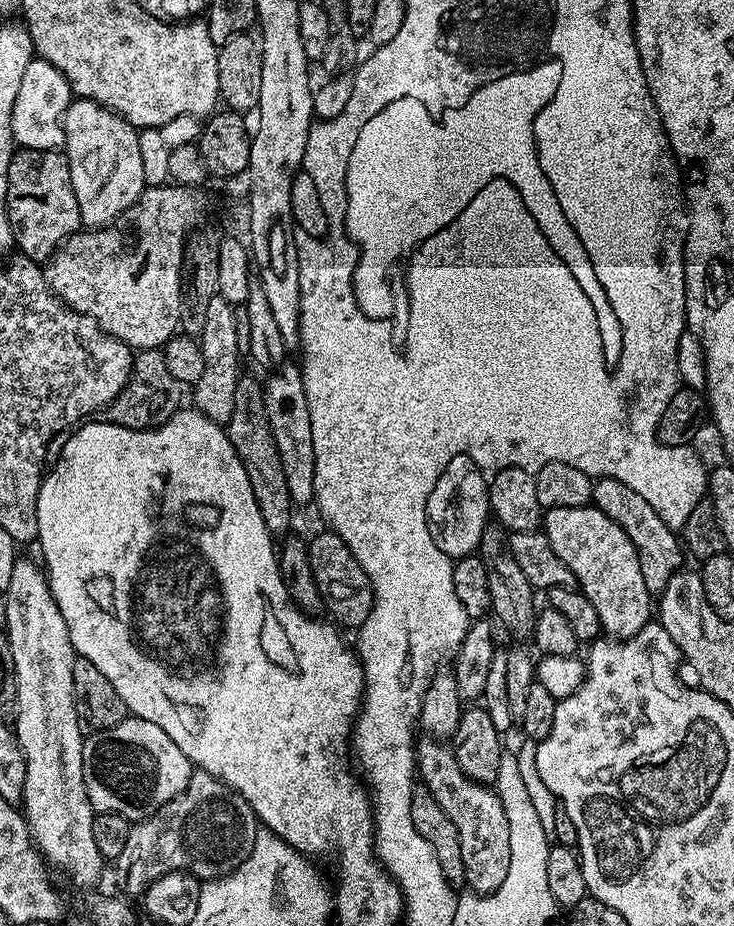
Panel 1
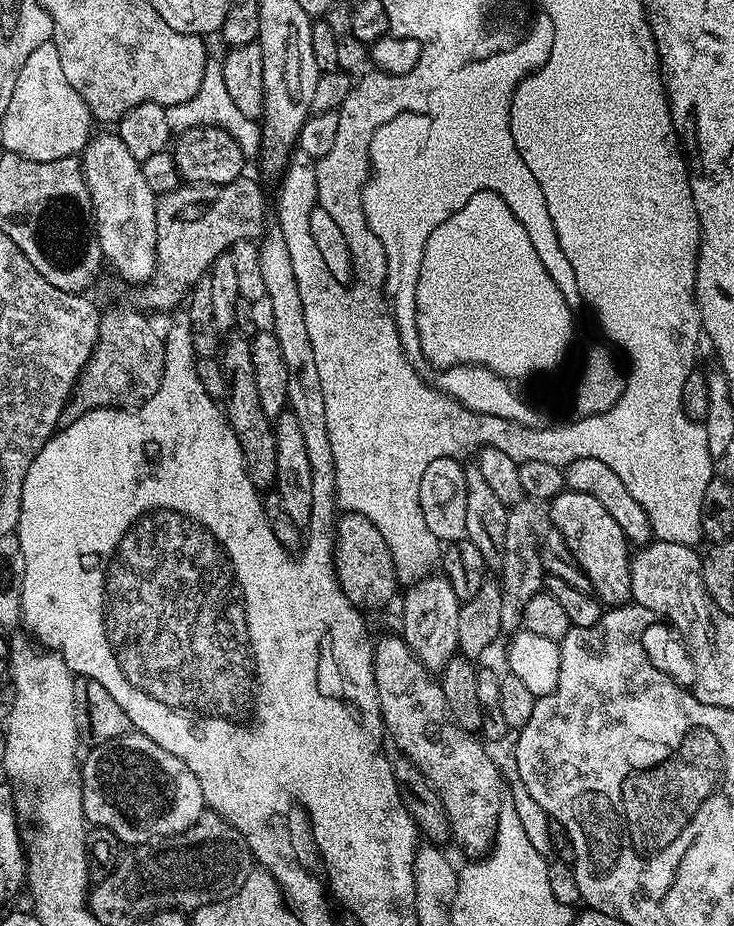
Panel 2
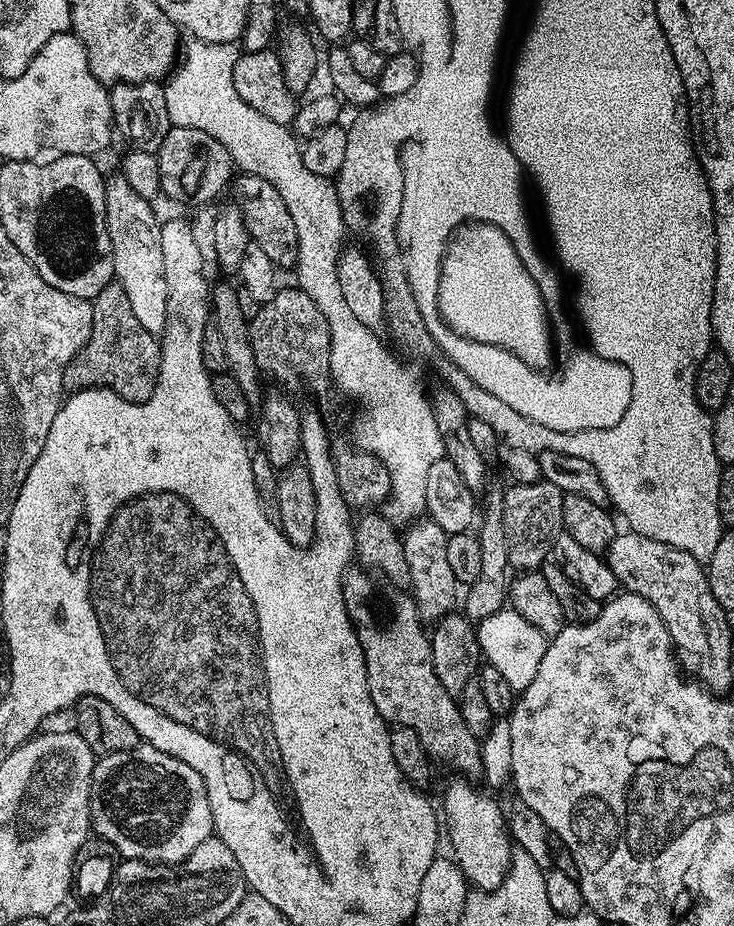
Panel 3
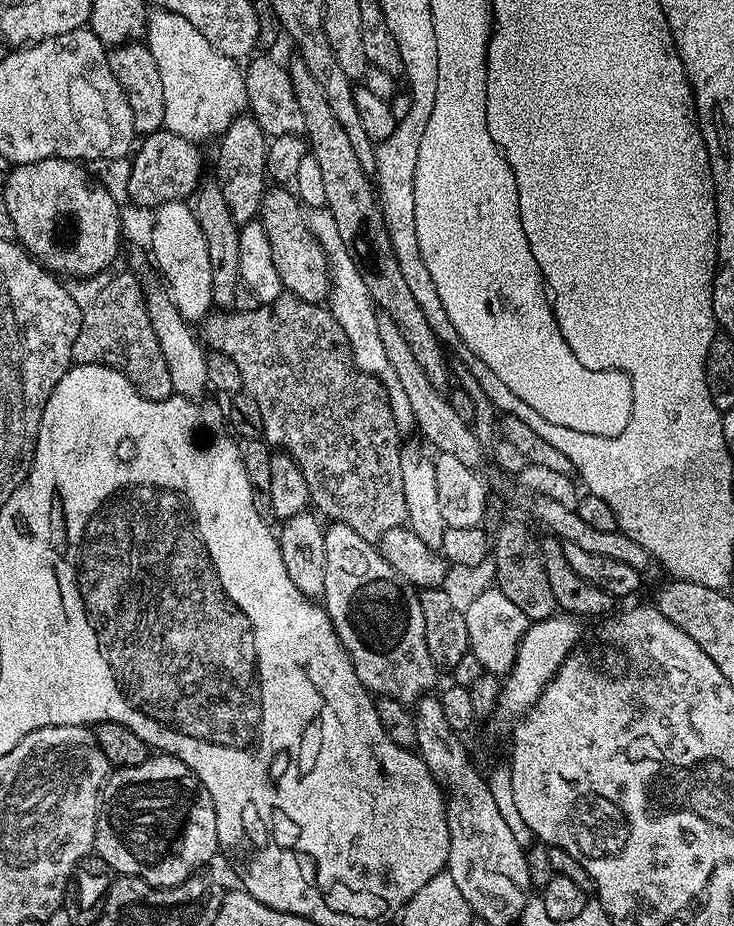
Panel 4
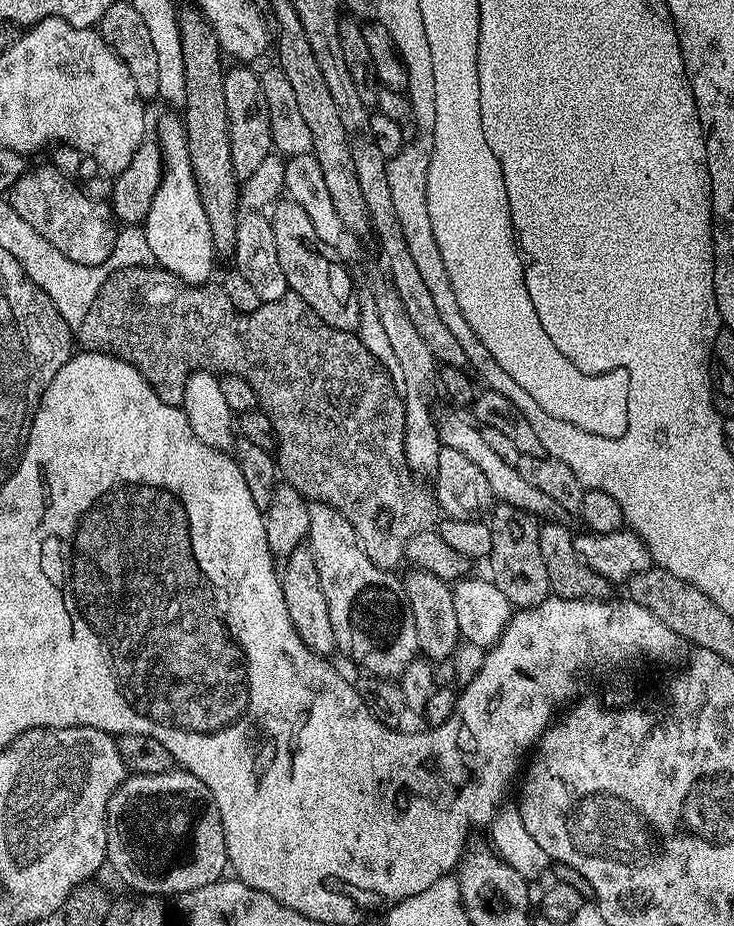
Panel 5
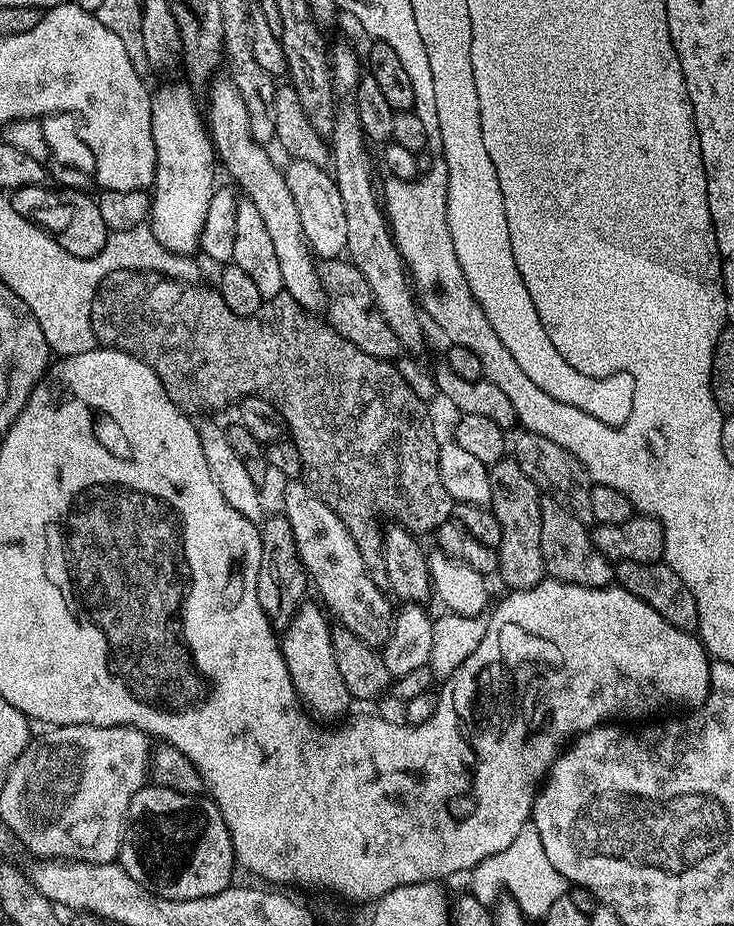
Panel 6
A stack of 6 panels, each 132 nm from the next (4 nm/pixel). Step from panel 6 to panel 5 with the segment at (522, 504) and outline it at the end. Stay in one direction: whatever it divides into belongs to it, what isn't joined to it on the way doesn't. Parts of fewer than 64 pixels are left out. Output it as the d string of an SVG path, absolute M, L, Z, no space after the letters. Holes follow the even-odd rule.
M497 503L490 512L494 546L488 560L493 567L492 584L506 594L513 609L536 608L549 599L552 587L546 574L546 562L542 562L542 549L538 547L541 521L518 506Z

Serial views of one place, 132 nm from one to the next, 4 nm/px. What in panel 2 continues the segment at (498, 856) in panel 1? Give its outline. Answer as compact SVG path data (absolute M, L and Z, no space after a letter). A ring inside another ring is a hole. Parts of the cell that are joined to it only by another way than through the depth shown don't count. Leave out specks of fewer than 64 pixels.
M403 635L377 639L372 657L387 739L396 743L400 751L397 753L403 759L414 762L414 766L422 770L438 798L442 798L442 806L446 806L446 814L450 818L452 840L460 843L468 858L487 856L496 840L498 814L506 798L499 766L483 748L485 745L453 720L439 679L422 666Z

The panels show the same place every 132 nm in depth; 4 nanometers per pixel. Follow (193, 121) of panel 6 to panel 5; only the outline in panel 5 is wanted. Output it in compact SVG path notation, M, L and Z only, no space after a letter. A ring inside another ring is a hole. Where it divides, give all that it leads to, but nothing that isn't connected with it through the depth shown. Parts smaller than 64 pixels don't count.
M168 110L156 124L154 136L164 158L164 175L142 227L156 264L174 274L177 280L184 281L185 285L195 286L209 283L213 279L212 263L217 263L218 257L210 238L210 222L206 219L206 210L202 210L202 198L198 198L184 122L177 113L175 116L172 112L175 111Z

